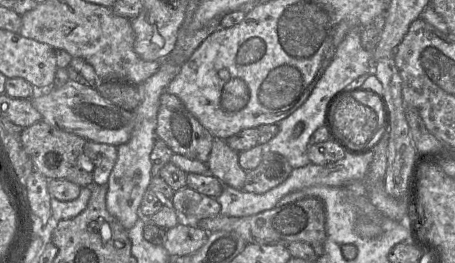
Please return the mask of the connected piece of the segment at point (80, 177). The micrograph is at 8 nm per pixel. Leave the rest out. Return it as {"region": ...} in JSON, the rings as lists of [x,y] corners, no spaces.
{"region":[[[43,120],[23,128],[21,132],[22,146],[34,166],[34,171],[41,173],[48,180],[68,180],[80,187],[95,185],[93,180],[95,164],[86,153],[87,142],[85,138],[54,128]]]}

